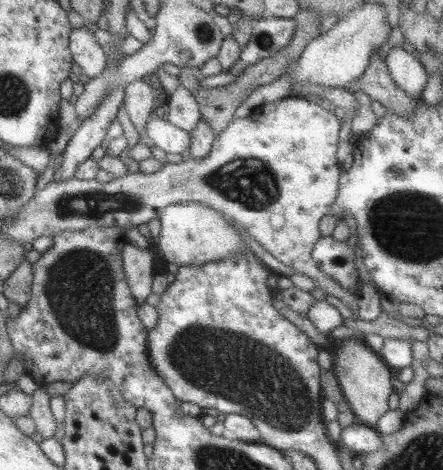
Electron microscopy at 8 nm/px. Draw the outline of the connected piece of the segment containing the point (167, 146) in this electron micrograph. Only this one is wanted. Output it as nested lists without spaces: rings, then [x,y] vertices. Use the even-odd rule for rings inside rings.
[[[154,109],[144,124],[143,134],[154,146],[168,154],[182,154],[190,148],[188,132],[170,124],[165,117],[158,117]]]

